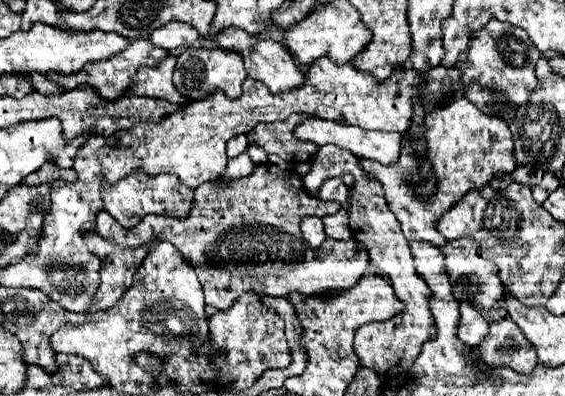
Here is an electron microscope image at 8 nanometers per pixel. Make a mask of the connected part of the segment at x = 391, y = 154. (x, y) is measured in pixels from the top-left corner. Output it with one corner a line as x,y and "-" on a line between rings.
306,119
302,125
296,127
296,137
302,139
302,141
312,141
316,143
318,147
326,145
326,143
332,143
332,145
338,145
342,149
348,149
352,153
356,153
358,157
364,157
364,159
374,159
374,161
380,161
384,165
394,165
398,161
398,155
400,155
400,143
402,143
402,135
400,133
384,133
384,131
364,131
364,129
356,129
356,127
348,127
348,125
340,125
338,121
326,121
326,119

